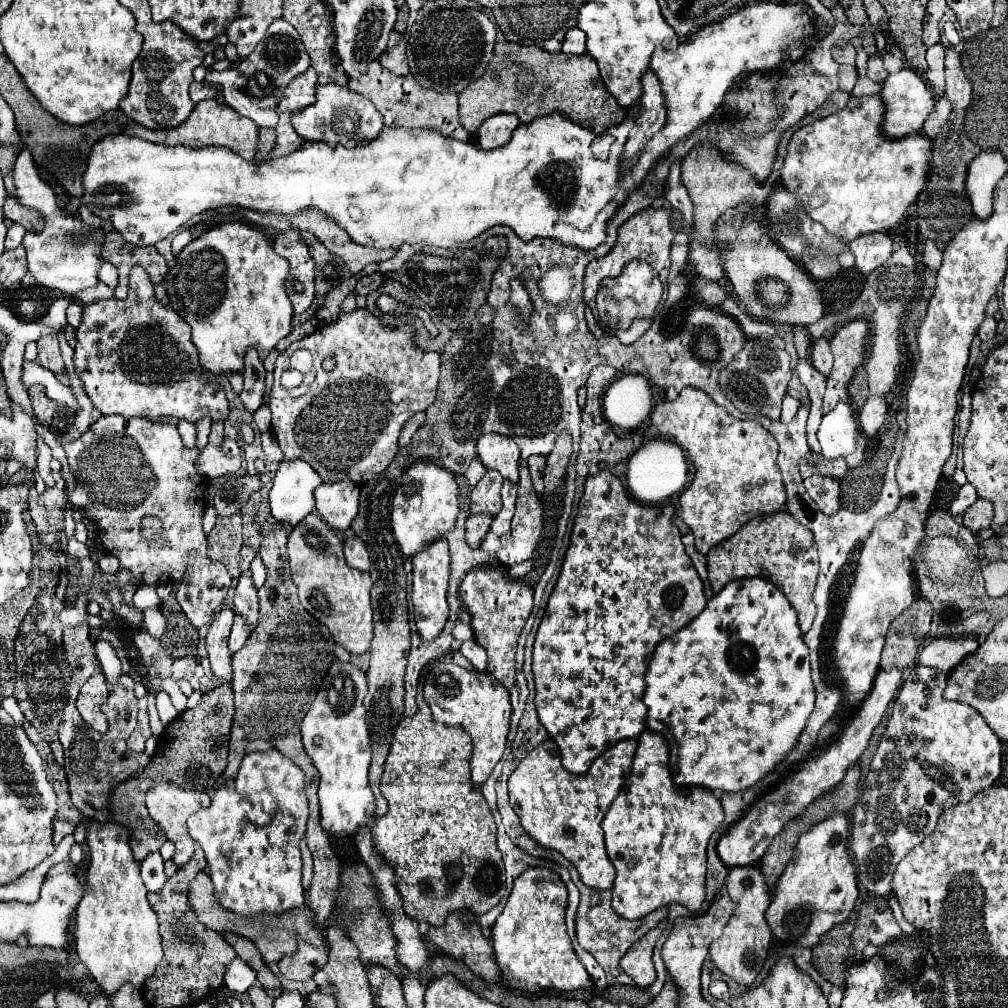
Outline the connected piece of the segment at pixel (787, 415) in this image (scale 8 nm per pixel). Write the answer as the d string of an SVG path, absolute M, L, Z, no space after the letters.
M787 394L785 398L783 398L783 410L781 410L781 422L783 424L789 424L793 418L795 418L795 414L797 414L797 410L799 410L799 406L801 406L801 402L795 398L795 396L791 396L791 394Z

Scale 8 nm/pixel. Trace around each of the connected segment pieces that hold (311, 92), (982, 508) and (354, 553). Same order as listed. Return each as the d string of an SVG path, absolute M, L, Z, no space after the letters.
M309 68L307 72L299 74L299 78L295 76L287 84L283 98L277 104L277 110L279 112L297 112L301 108L315 104L315 88L317 88L317 72L315 68Z
M977 500L963 516L963 526L969 528L971 532L981 532L987 530L993 520L993 504L987 500Z
M359 536L345 540L345 560L351 568L369 570L369 566L371 566L369 552L367 552L367 546L363 544L363 540Z

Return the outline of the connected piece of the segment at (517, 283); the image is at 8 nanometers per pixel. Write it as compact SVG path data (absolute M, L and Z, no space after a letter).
M511 280L511 304L515 308L519 308L523 318L527 318L533 312L533 304L529 300L525 286L523 286L523 280Z

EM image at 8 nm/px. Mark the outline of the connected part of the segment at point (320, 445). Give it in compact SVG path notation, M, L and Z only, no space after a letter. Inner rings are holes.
M355 310L353 314L345 314L341 312L341 316L331 322L331 324L319 324L317 330L303 338L293 342L285 352L279 354L277 364L275 364L275 382L273 382L273 390L271 390L271 400L269 400L269 408L273 412L273 420L271 420L271 430L285 454L285 460L305 460L307 464L313 466L313 470L321 476L323 482L339 482L339 480L353 480L355 484L365 484L367 480L375 478L377 474L381 474L391 460L397 454L397 438L399 432L403 428L403 424L417 412L427 410L427 406L435 400L435 390L437 390L437 378L439 378L439 354L437 352L425 352L421 348L415 346L415 328L407 322L399 324L397 328L389 328L385 324L379 322L377 316L373 316L369 310ZM331 358L335 360L335 368L333 370L323 370L323 360Z

